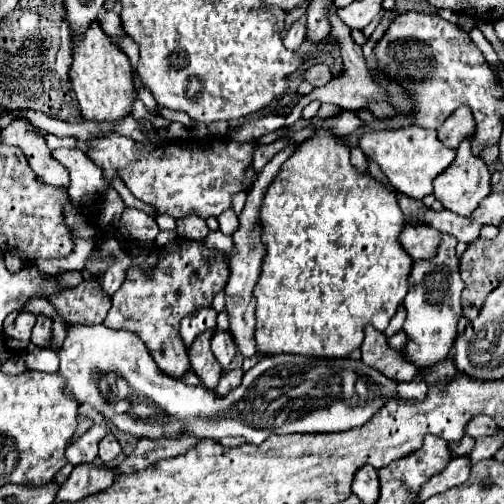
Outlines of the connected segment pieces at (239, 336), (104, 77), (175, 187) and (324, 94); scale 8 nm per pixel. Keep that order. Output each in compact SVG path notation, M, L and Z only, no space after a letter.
M289 145L285 147L283 151L279 151L267 165L265 169L261 171L261 175L257 177L253 189L247 193L247 203L245 203L245 209L239 217L239 229L237 233L233 235L233 241L237 245L237 253L231 255L229 259L229 281L225 285L225 311L229 313L229 333L233 337L233 341L237 343L239 347L239 353L243 357L253 357L257 355L257 349L255 349L255 337L253 337L253 331L255 331L255 297L253 297L253 287L259 279L259 267L261 267L261 261L263 261L263 243L261 243L261 225L259 225L259 211L261 211L261 203L263 203L263 197L265 197L265 191L271 183L271 179L275 179L275 175L279 173L279 167L291 157L291 153L295 151L295 145Z
M93 23L79 43L73 43L73 65L71 65L71 89L81 105L81 115L91 121L119 121L131 115L135 103L133 69L119 47L103 33L99 23Z
M109 133L91 139L85 155L103 169L103 177L109 185L117 175L125 187L137 199L151 205L157 215L171 215L179 221L191 213L209 219L227 211L231 197L245 189L243 177L257 145L257 141L237 143L229 139L207 139L207 149L201 149L197 143L163 143L153 151L139 151L137 141Z
M331 5L331 17L329 17L329 19L331 19L331 35L333 35L335 43L339 43L339 51L341 51L341 57L343 57L343 65L345 65L343 73L341 73L339 77L335 77L331 83L327 83L327 85L323 85L323 87L315 87L311 93L305 95L305 97L295 105L291 113L286 116L285 126L260 137L258 139L260 144L269 144L284 137L286 129L293 126L296 120L301 117L305 105L311 103L311 101L315 101L315 99L321 101L321 103L333 103L333 105L337 105L337 107L341 107L341 109L347 109L347 111L349 111L349 109L351 109L351 111L367 109L371 101L389 101L389 97L379 89L379 85L377 85L377 81L375 81L375 75L369 71L361 47L351 39L349 27L343 27L343 23L339 21L339 17L337 17L337 7L335 7L335 5Z

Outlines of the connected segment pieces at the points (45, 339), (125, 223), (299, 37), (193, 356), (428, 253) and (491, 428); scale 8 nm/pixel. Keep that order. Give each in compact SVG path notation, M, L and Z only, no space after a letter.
M37 315L37 323L35 323L35 329L31 333L31 343L35 343L41 349L53 349L53 351L59 349L59 345L53 345L51 319L47 319L43 315Z
M126 207L121 215L119 230L124 238L141 243L153 243L160 231L151 215L130 207Z
M295 21L291 27L289 27L289 31L287 31L287 35L283 37L283 43L285 43L285 47L287 49L299 49L301 47L301 43L305 41L305 33L307 33L307 27L305 27L305 21Z
M205 331L203 335L199 335L199 339L195 339L195 343L189 349L189 359L191 359L193 373L203 381L207 389L213 391L215 383L219 383L221 371L211 351L211 337L213 337L213 331Z
M405 225L399 241L413 261L427 261L437 255L441 233L429 225Z
M475 417L473 423L467 425L467 435L471 437L481 437L481 435L497 435L499 429L497 429L497 423L491 419L491 417Z

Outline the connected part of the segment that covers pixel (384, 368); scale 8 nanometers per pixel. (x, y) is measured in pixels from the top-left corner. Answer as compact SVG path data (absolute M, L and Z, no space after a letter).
M373 327L365 329L365 339L361 345L361 361L395 381L413 381L417 375L415 367L411 367L411 363L403 363L399 359L399 351L391 349L387 345L387 337Z

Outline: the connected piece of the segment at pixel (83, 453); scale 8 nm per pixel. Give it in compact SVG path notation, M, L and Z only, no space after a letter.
M93 425L83 437L79 437L67 447L67 461L71 465L93 463L93 459L97 457L97 445L105 435L107 435L105 425Z

